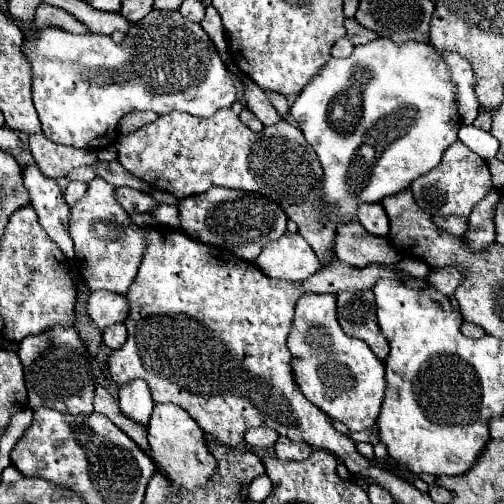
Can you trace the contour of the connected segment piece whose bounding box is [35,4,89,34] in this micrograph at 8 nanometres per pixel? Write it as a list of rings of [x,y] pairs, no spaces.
[[[39,4],[37,8],[37,14],[35,14],[35,22],[45,28],[45,26],[59,26],[59,28],[65,28],[73,34],[87,34],[89,30],[85,28],[85,24],[81,24],[75,16],[71,16],[69,12],[57,8],[57,6],[51,6],[51,4]]]

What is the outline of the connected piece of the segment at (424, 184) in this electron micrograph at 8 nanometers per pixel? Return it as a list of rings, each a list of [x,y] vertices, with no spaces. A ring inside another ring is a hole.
[[[453,142],[437,168],[431,172],[419,176],[417,180],[411,182],[411,192],[417,200],[417,204],[431,216],[463,216],[467,218],[475,204],[479,204],[485,194],[493,188],[491,184],[491,174],[487,168],[487,162],[479,158],[475,152],[471,152],[463,142]]]

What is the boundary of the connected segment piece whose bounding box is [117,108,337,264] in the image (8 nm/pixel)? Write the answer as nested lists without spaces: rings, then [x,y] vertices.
[[[231,108],[217,110],[211,118],[169,112],[161,114],[153,124],[121,136],[117,154],[123,168],[133,176],[177,198],[201,194],[213,186],[267,196],[285,210],[289,220],[297,222],[299,234],[311,244],[321,264],[327,264],[337,224],[329,216],[331,206],[325,204],[321,196],[323,168],[297,126],[281,120],[273,126],[265,126],[261,132],[253,132]]]

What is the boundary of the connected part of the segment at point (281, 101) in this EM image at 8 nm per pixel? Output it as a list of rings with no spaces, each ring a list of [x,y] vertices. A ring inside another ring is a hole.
[[[265,90],[265,94],[269,96],[271,104],[275,106],[275,110],[277,110],[281,116],[287,116],[287,114],[289,114],[289,104],[287,104],[285,96],[281,96],[281,94],[277,94],[277,92],[267,92],[267,90]]]

